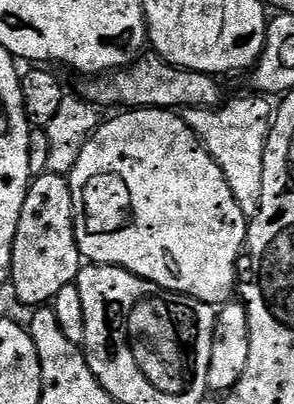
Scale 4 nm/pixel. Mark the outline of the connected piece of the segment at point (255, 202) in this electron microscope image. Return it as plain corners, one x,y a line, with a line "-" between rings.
263,94
250,95
243,96
240,100
228,99
218,108
184,108
181,112
184,122
199,135
207,153
214,158
217,166
221,166
221,174
225,174
225,182
229,182
233,190
233,198
237,198
237,206
241,206
241,210
249,218
257,215
261,206
261,186
265,174
265,146
273,119
273,104
267,101
270,99

